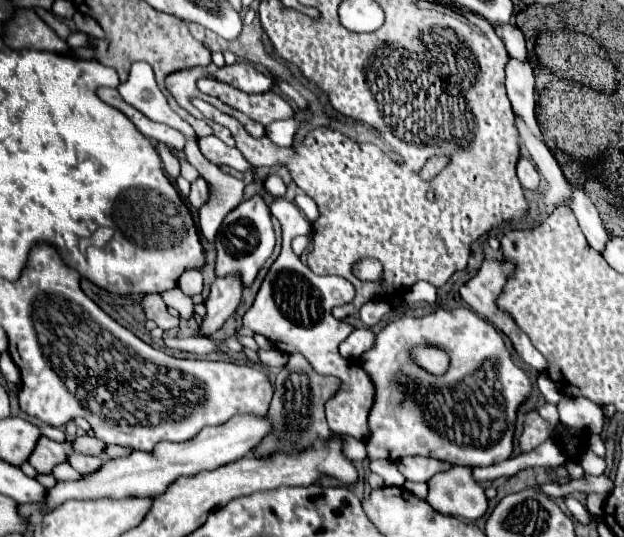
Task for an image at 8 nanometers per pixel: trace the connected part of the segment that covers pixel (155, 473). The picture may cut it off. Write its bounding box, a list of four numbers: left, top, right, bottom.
[20,413,270,519]

